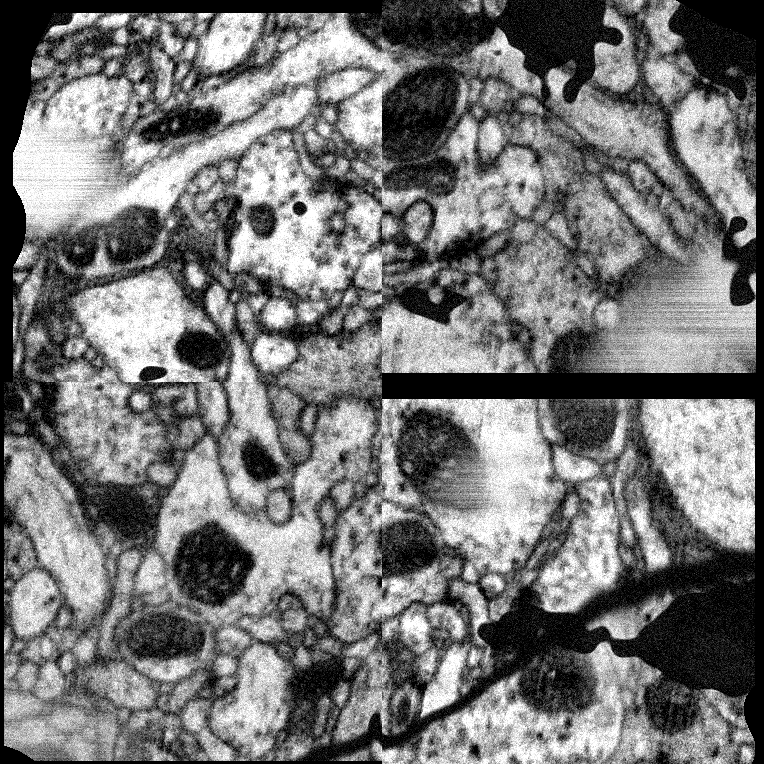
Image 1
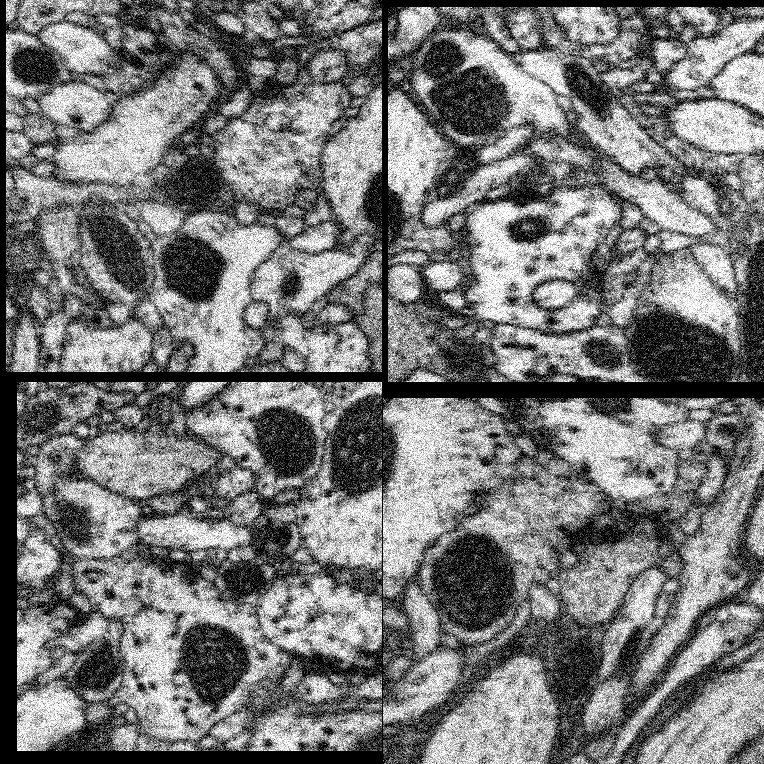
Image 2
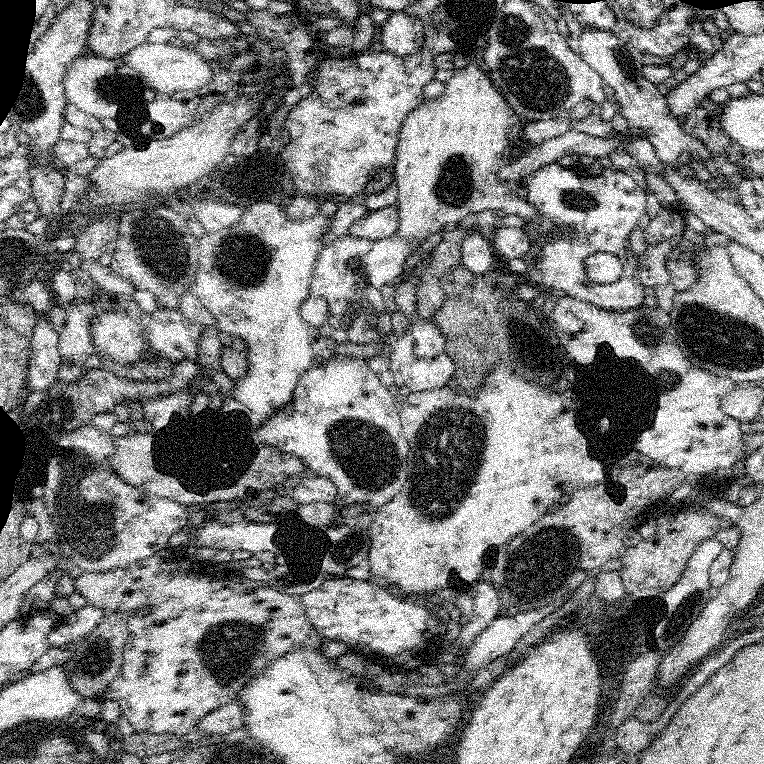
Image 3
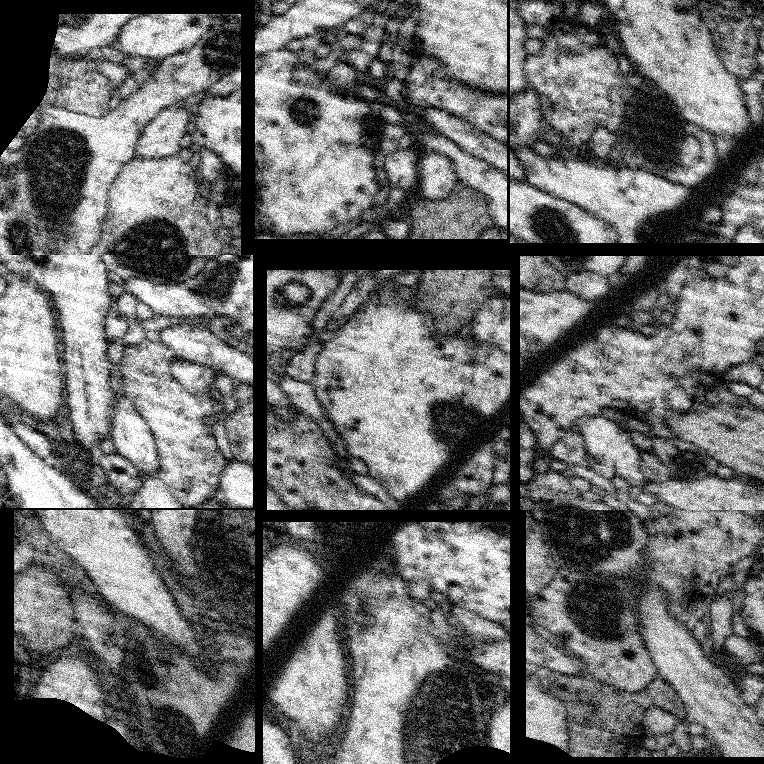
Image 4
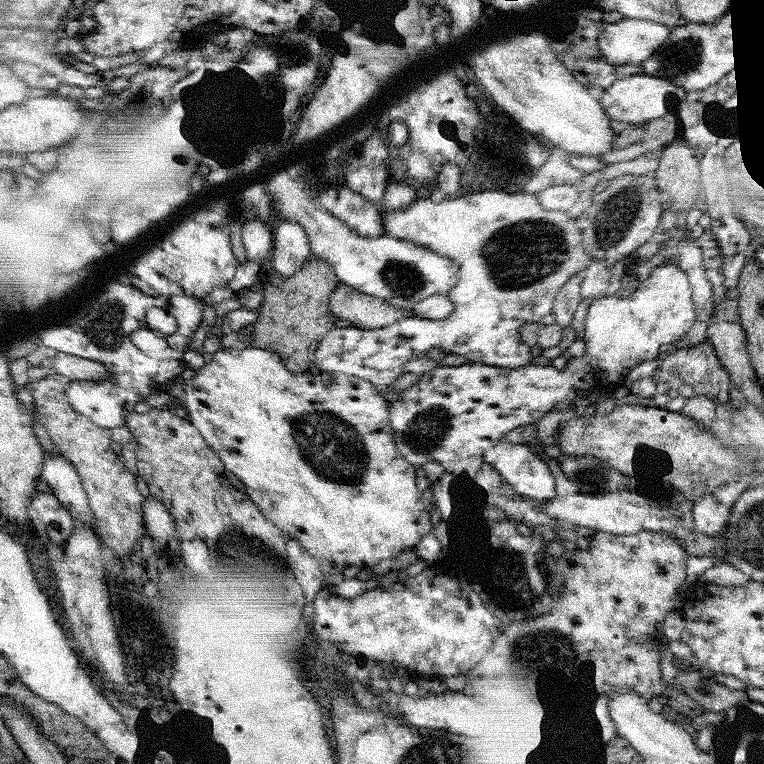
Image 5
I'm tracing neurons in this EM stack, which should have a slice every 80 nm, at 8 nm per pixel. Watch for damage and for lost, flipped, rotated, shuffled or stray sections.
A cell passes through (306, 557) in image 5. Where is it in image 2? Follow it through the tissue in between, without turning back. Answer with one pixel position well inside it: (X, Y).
(424, 620)

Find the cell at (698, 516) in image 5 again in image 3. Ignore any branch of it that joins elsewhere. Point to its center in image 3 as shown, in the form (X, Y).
(2, 606)

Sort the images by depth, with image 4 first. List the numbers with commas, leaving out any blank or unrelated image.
4, 5, 1, 2, 3

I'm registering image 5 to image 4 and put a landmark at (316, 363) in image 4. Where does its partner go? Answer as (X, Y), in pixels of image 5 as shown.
(189, 384)

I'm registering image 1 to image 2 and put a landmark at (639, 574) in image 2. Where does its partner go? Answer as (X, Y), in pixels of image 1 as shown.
(620, 204)

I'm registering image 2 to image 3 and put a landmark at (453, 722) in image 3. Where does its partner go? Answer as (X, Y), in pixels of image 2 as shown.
(408, 754)

